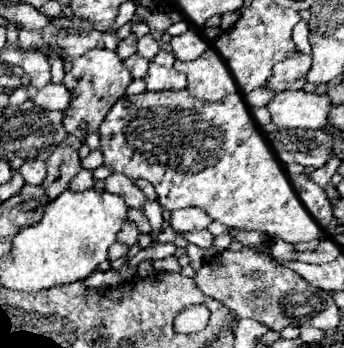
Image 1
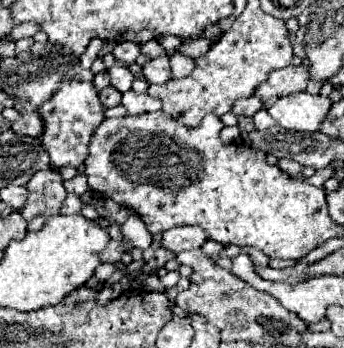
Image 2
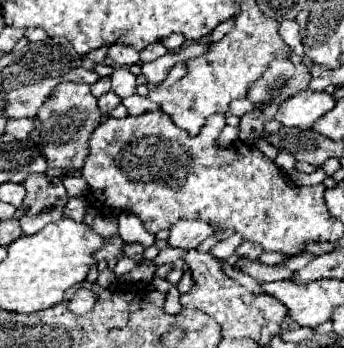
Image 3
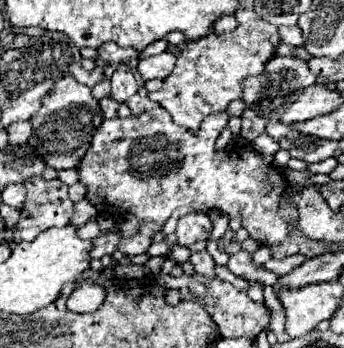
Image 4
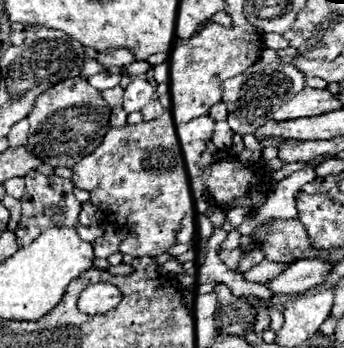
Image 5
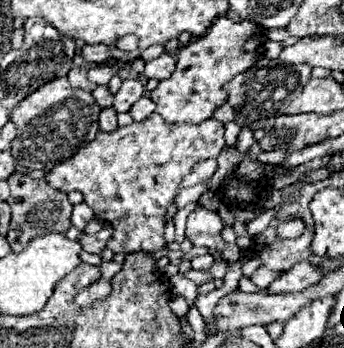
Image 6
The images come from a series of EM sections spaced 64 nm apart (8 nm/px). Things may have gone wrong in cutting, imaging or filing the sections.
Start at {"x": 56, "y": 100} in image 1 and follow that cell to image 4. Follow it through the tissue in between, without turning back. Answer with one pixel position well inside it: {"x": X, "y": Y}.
{"x": 19, "y": 133}

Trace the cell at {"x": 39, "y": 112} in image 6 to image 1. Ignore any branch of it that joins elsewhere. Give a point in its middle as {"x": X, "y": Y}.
{"x": 101, "y": 81}

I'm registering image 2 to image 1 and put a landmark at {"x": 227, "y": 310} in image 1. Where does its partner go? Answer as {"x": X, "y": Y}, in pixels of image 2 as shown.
{"x": 209, "y": 330}

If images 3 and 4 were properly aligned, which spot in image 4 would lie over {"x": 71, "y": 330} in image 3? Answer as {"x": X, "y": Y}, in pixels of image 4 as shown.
{"x": 71, "y": 328}

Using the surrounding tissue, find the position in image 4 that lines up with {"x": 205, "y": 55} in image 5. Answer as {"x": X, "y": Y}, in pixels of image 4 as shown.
{"x": 215, "y": 53}

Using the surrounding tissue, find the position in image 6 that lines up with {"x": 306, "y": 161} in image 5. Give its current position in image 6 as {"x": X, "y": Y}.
{"x": 315, "y": 159}

